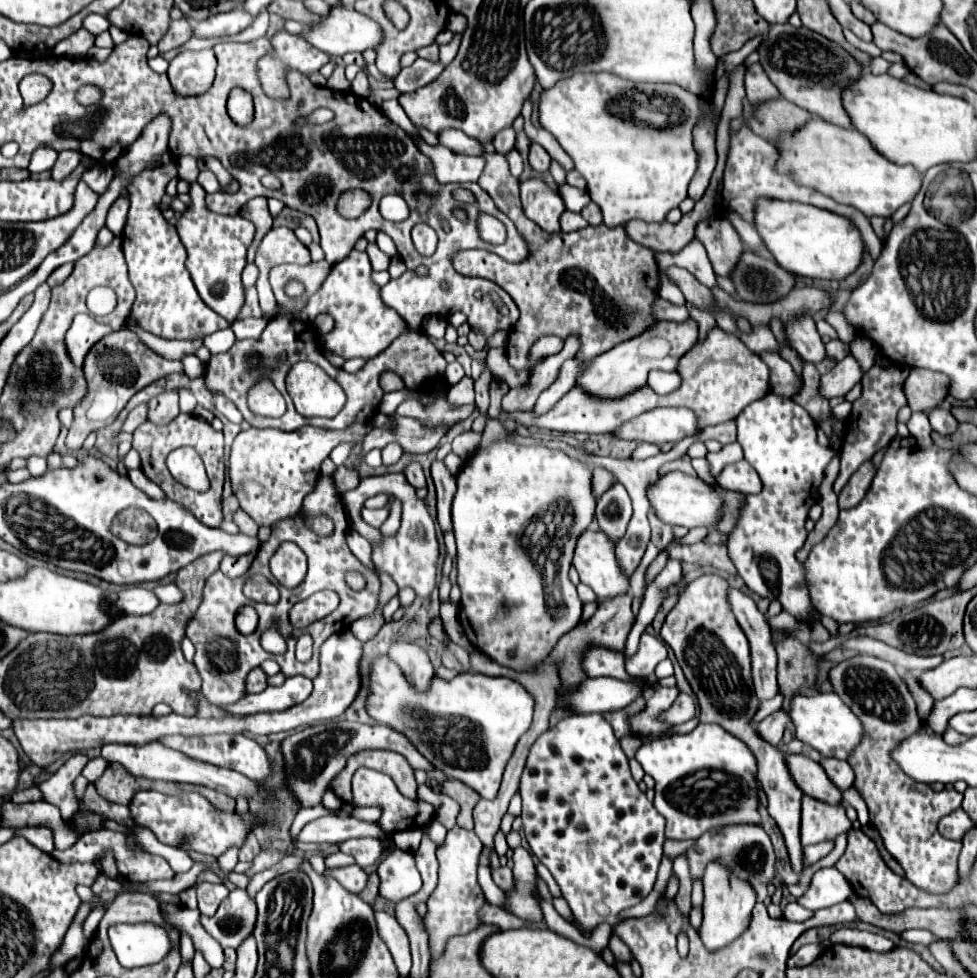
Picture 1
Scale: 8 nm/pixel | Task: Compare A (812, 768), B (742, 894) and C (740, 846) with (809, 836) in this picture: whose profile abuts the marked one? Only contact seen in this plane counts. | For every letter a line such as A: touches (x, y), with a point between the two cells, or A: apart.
A: touches (822, 801)
B: apart
C: apart

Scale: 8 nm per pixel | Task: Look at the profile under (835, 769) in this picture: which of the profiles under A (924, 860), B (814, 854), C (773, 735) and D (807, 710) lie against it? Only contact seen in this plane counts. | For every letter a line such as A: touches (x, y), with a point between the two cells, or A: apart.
A: touches (854, 772)
B: apart
C: apart
D: touches (835, 758)

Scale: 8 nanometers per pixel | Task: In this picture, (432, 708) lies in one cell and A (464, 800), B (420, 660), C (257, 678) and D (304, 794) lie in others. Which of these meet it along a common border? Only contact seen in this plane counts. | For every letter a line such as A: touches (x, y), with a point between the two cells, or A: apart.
A: touches (466, 785)
B: touches (407, 681)
C: apart
D: touches (410, 741)

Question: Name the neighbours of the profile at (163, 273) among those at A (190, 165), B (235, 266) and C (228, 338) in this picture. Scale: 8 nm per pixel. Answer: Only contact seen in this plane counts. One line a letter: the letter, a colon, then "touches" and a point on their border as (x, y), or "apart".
A: touches (176, 167)
B: touches (192, 279)
C: touches (215, 331)

